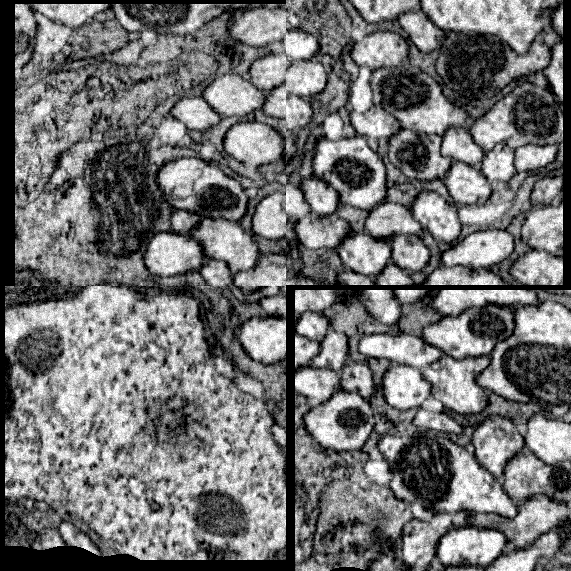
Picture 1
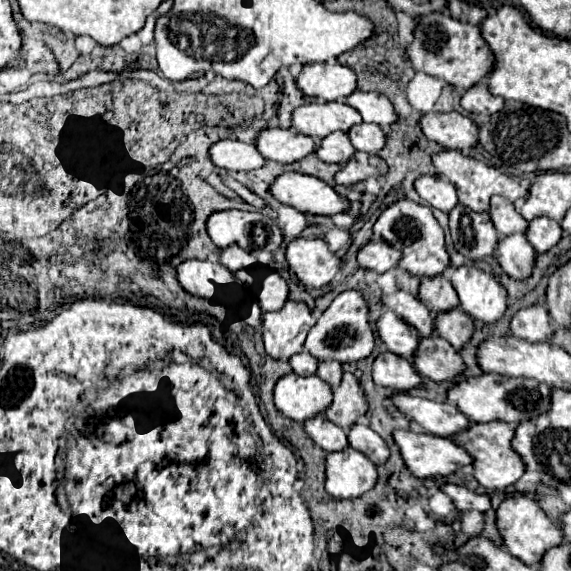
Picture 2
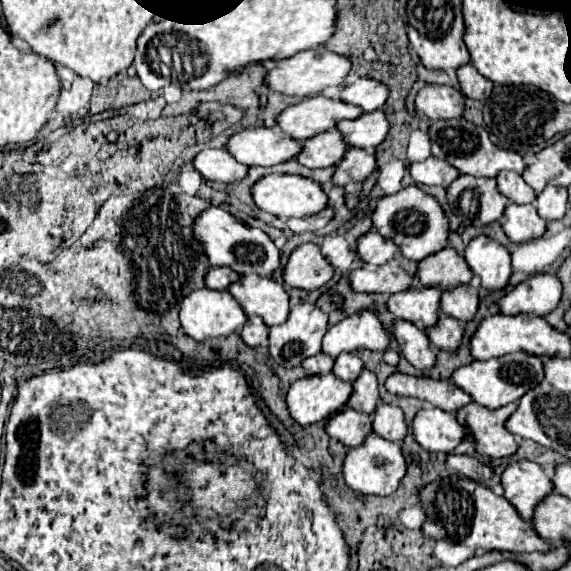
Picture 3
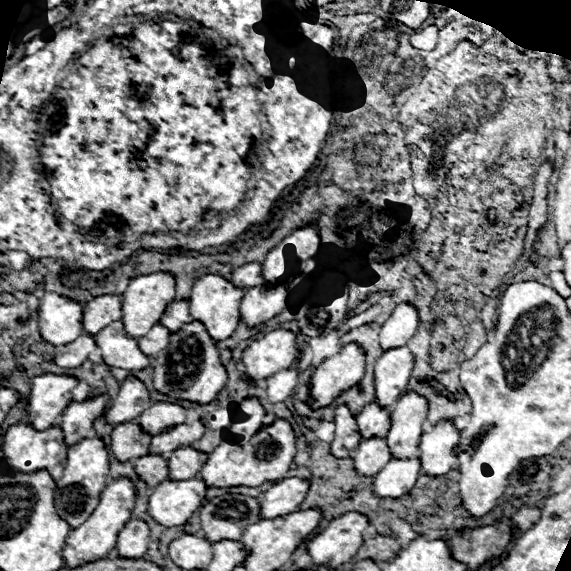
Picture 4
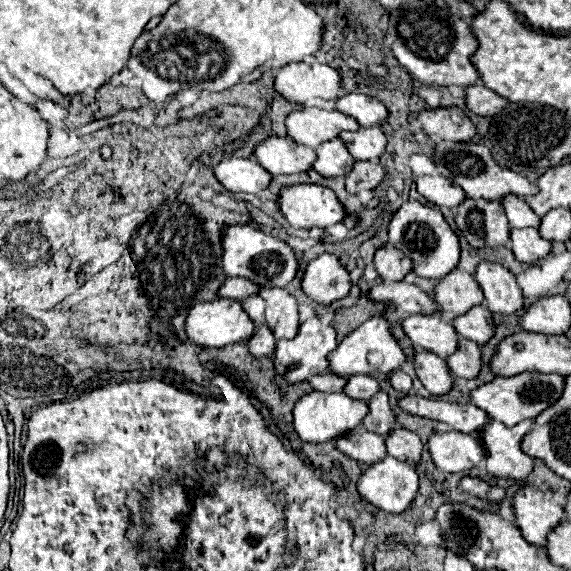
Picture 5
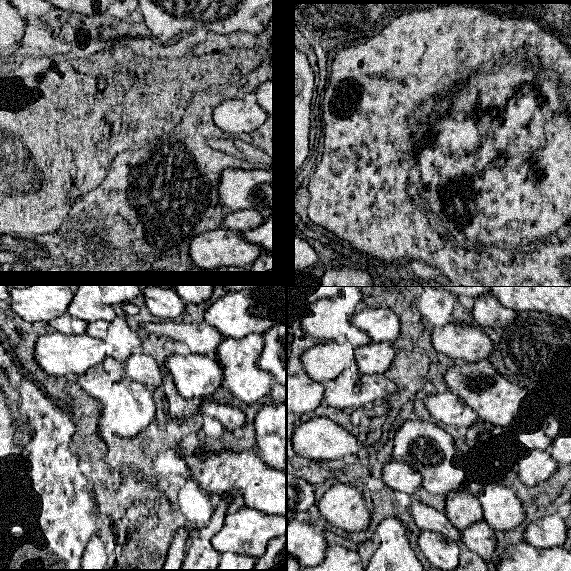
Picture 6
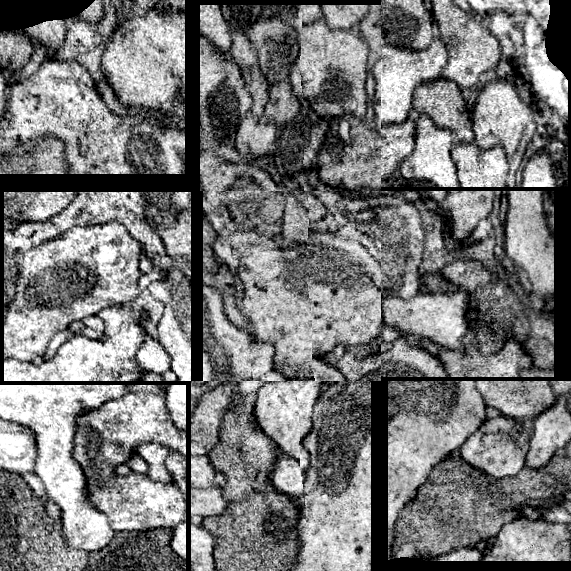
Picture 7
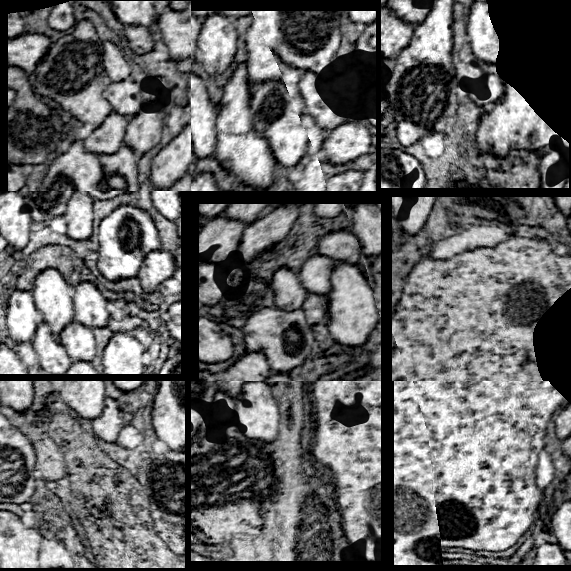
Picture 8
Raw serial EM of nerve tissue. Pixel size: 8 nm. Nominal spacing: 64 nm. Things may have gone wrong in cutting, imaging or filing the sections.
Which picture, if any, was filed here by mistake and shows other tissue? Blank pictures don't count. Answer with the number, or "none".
7

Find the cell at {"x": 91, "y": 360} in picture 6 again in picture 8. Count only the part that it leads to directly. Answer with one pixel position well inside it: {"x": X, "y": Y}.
{"x": 354, "y": 314}

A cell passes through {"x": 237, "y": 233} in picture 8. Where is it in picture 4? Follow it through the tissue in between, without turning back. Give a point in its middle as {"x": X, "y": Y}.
{"x": 161, "y": 417}

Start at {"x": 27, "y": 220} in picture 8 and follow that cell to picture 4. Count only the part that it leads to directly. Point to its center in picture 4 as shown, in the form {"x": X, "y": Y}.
{"x": 339, "y": 541}

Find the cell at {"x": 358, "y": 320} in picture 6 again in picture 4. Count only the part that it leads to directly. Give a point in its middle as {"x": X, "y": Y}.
{"x": 397, "y": 477}

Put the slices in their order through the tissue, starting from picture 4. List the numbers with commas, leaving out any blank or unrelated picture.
4, 2, 6, 5, 3, 1, 8

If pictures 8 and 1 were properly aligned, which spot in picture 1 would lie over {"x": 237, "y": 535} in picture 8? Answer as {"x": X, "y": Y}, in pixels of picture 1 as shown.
{"x": 53, "y": 214}

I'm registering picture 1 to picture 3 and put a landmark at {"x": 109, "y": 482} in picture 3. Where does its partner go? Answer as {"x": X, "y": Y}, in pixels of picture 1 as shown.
{"x": 75, "y": 411}

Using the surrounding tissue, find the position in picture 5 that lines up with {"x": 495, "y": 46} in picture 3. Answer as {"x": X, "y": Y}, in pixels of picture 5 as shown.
{"x": 504, "y": 65}

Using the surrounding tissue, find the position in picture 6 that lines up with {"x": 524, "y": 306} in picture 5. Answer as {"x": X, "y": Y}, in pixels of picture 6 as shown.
{"x": 516, "y": 520}

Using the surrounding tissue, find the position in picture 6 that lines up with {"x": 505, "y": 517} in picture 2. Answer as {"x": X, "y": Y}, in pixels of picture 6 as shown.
{"x": 266, "y": 432}

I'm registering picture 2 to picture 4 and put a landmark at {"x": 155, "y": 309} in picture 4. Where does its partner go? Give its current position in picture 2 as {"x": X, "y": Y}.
{"x": 310, "y": 386}

